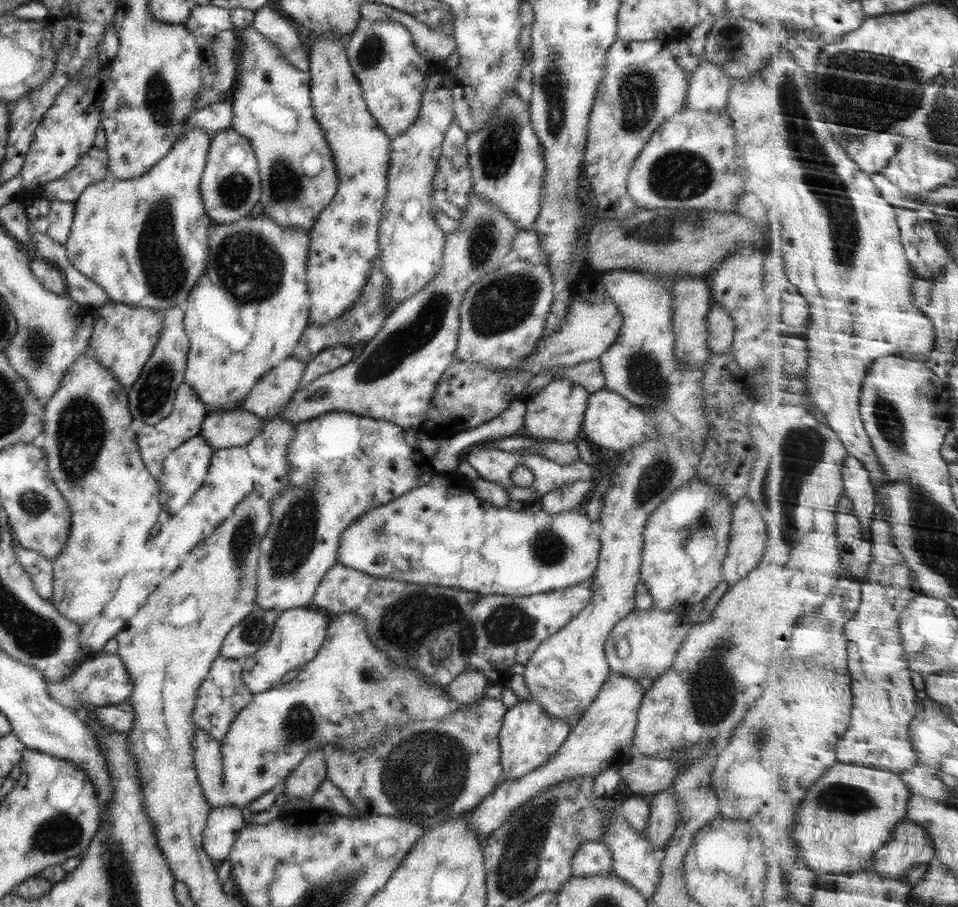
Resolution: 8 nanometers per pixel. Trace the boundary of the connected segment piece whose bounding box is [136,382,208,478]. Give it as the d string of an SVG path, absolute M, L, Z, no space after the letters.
M185 382L177 388L174 406L164 420L160 420L158 424L136 424L136 443L140 449L144 465L157 478L160 476L164 460L179 448L184 442L198 435L201 426L204 423L205 416L208 414L205 404L200 397L193 391L193 388Z

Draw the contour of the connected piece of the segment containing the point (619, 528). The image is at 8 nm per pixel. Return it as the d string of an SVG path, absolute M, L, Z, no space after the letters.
M609 270L602 275L601 282L604 286L604 292L606 292L608 298L613 300L613 303L619 308L620 314L623 318L622 326L620 327L618 336L616 337L615 343L612 344L606 352L603 352L603 355L598 358L601 364L602 372L605 376L605 387L610 389L612 392L616 392L620 396L623 396L626 400L629 400L632 404L640 407L640 410L647 412L654 423L660 426L660 438L658 440L646 440L636 446L632 446L630 450L624 450L620 453L620 458L618 458L618 464L616 464L616 469L613 470L615 475L613 476L614 486L604 494L604 501L601 502L601 509L599 510L599 519L595 524L597 533L600 539L600 554L598 558L598 568L594 571L593 574L593 595L589 600L589 603L580 611L576 616L573 616L556 634L549 636L547 639L544 639L542 643L539 644L539 647L532 653L532 656L528 659L528 662L525 664L525 671L523 677L526 683L526 686L529 688L531 701L536 702L537 704L542 705L542 708L551 716L556 717L558 720L563 720L565 723L569 723L574 716L580 718L585 713L585 710L593 704L600 692L600 688L603 687L604 682L609 677L611 670L609 669L607 663L607 655L605 650L605 642L607 641L608 635L611 633L611 630L616 626L617 622L620 622L627 614L630 614L635 608L635 590L636 585L641 581L641 557L643 552L643 544L645 543L645 526L649 516L655 511L655 508L664 502L668 496L672 495L672 492L676 491L678 488L682 487L685 483L688 483L691 479L694 479L697 474L697 467L700 463L700 458L702 457L705 446L708 442L708 421L707 416L705 415L705 390L703 389L703 384L701 380L703 379L703 370L702 367L685 367L676 357L675 357L675 336L673 333L673 296L669 291L669 282L672 281L674 276L671 276L668 273L650 273L650 272L641 272L638 270Z

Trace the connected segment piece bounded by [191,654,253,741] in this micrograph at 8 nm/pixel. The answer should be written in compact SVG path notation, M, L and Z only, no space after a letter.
M220 654L213 662L212 668L196 695L196 707L191 714L192 720L197 728L205 730L218 741L223 740L233 719L253 698L252 693L242 680L242 669L241 662L223 657Z

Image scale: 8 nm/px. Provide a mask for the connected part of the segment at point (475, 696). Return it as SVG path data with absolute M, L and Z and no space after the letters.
M467 668L450 684L445 685L445 690L450 695L450 699L456 701L456 705L461 708L486 697L484 692L489 685L483 672L478 672L475 668Z

